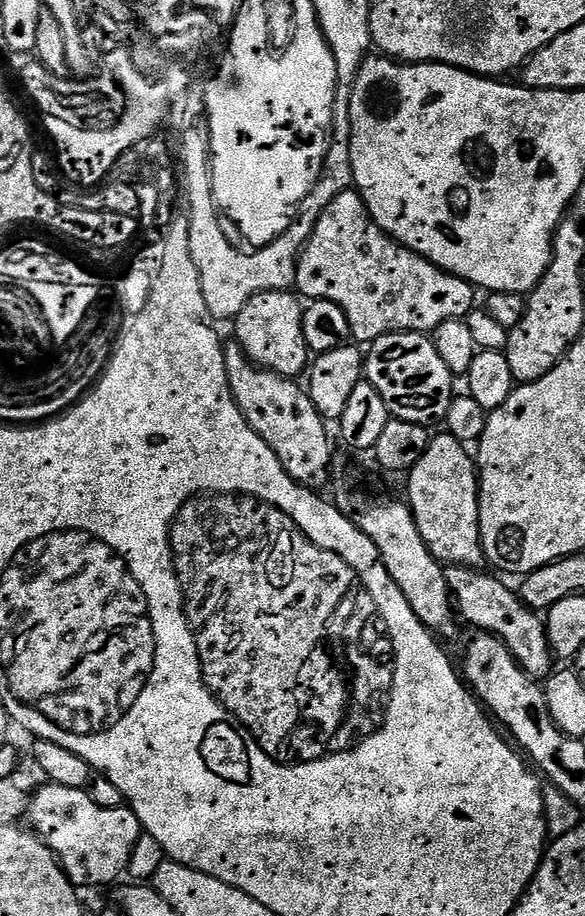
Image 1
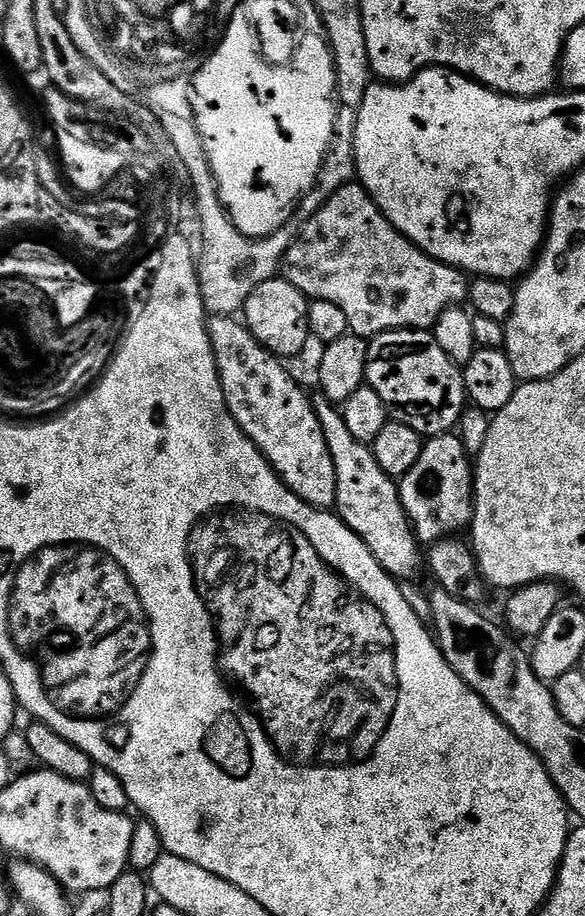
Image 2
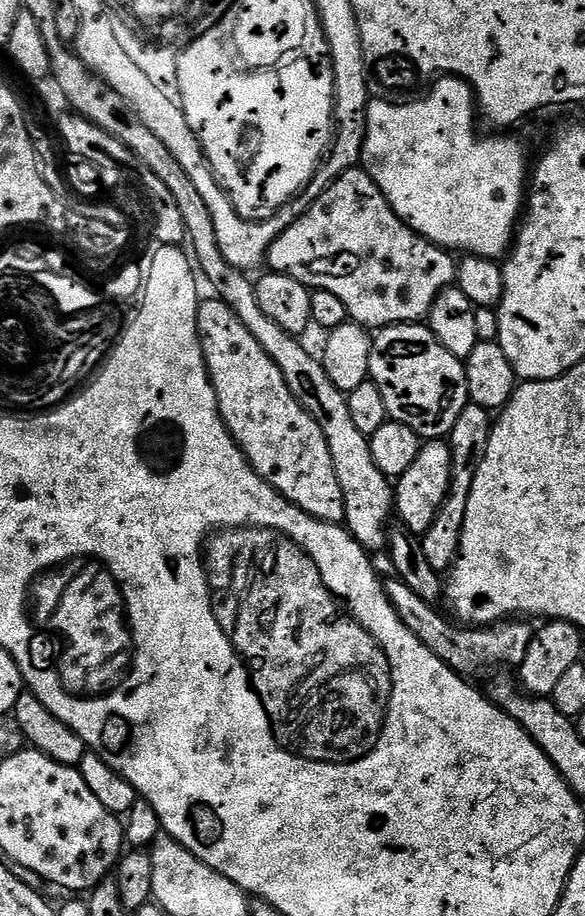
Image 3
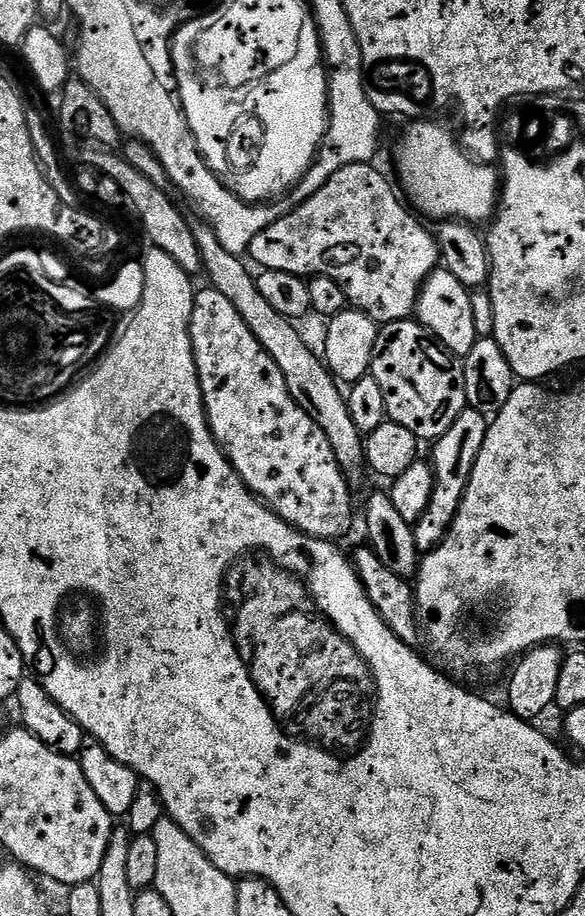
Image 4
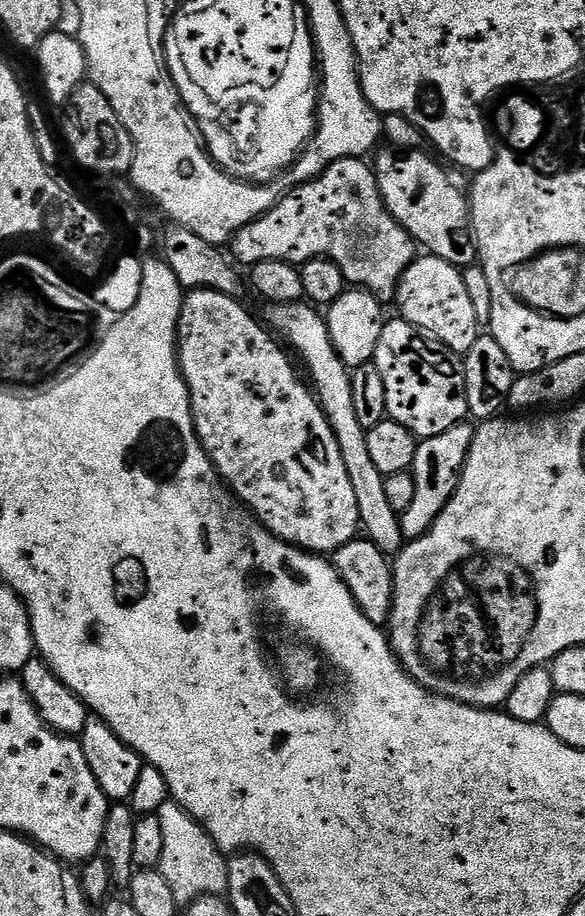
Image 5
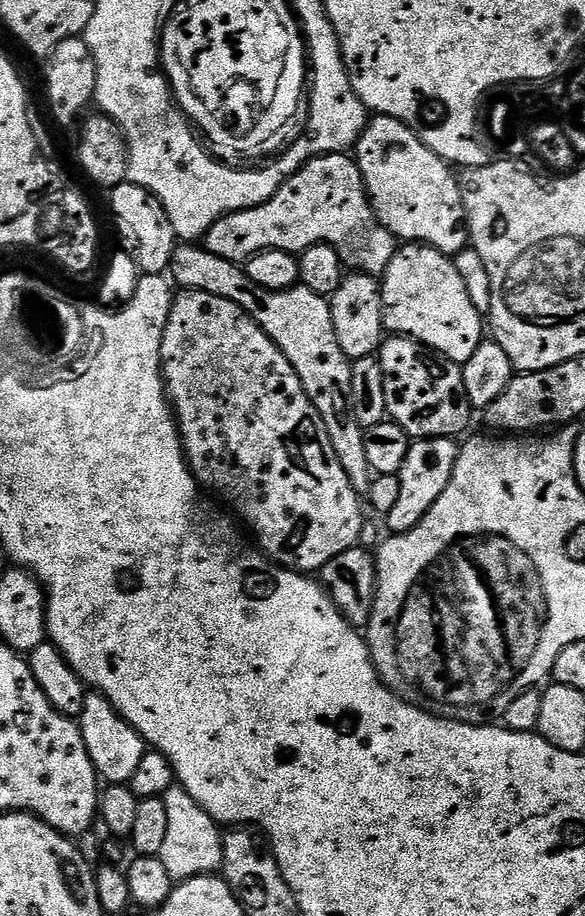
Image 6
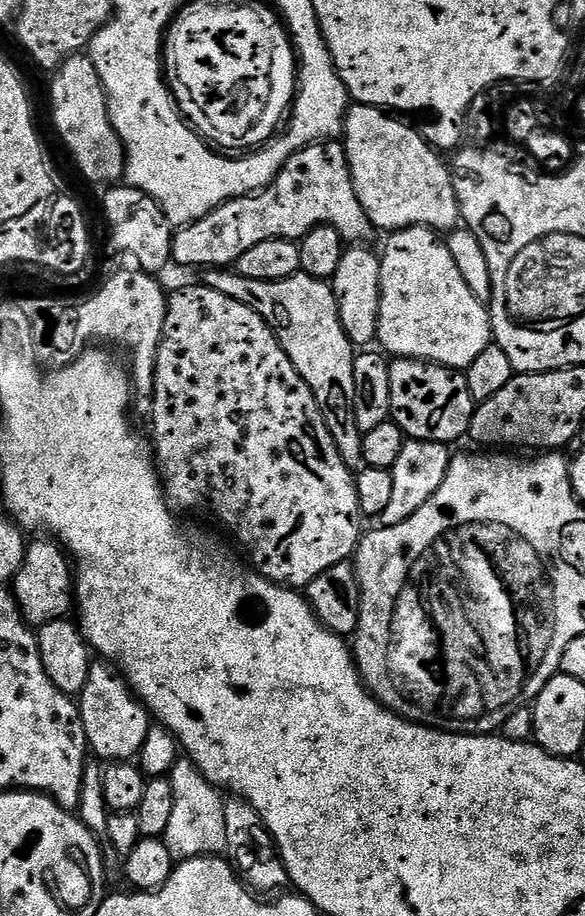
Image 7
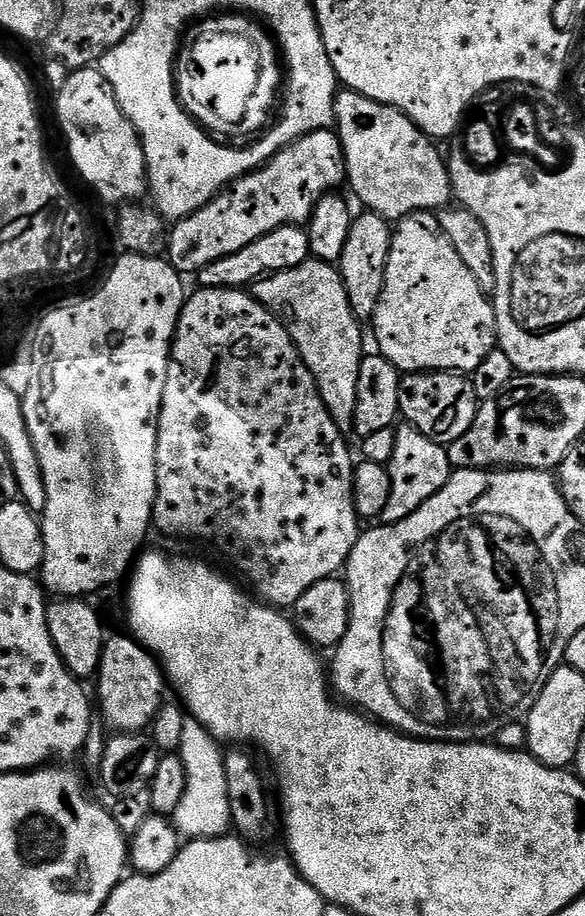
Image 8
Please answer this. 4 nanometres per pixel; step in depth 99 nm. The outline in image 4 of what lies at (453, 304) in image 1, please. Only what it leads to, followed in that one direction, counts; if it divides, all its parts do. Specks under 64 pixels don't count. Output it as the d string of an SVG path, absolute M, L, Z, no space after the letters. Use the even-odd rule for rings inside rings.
M375 163L342 166L342 170L330 177L318 194L306 198L302 206L266 226L266 230L250 242L247 255L252 256L251 263L260 264L261 269L282 270L305 278L334 278L334 282L342 286L353 309L364 312L377 325L383 326L409 319L415 313L420 287L428 275L436 271L441 258L435 235L430 228L428 232L423 224L425 221L405 203L394 184L392 189L391 182L376 167Z

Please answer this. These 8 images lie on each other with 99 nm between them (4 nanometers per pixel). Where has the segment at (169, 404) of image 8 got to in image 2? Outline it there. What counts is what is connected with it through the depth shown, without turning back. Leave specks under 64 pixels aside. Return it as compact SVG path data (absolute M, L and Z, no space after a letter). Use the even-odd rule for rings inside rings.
M212 314L207 321L210 346L214 350L214 362L228 413L248 435L250 442L258 446L291 492L310 506L331 509L338 494L338 478L326 446L326 434L322 434L318 414L314 414L312 396L304 393L299 382L284 369L285 361L266 350L262 342L254 338L248 325L235 315Z

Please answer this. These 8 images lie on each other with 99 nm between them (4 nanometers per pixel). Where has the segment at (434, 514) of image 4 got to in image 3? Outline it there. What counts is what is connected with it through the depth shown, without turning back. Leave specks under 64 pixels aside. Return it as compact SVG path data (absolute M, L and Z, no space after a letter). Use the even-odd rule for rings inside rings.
M469 402L462 410L462 414L458 414L458 422L454 422L451 432L446 437L448 449L452 451L450 486L430 530L422 533L420 541L422 554L426 554L426 562L430 562L430 566L435 572L447 573L452 563L456 561L456 555L460 549L460 539L462 538L466 502L470 498L470 490L474 478L478 474L478 466L486 454L486 446L490 442L493 423L494 420L489 409Z

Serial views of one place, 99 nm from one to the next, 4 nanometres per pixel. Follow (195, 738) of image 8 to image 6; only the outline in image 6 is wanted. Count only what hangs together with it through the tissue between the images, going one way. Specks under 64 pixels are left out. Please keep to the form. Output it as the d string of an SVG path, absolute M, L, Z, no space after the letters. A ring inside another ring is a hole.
M173 786L166 790L162 797L166 806L166 818L170 822L166 825L166 839L162 842L160 861L166 866L173 882L189 880L195 876L211 876L219 873L224 867L224 837L221 825L217 824L186 790Z

